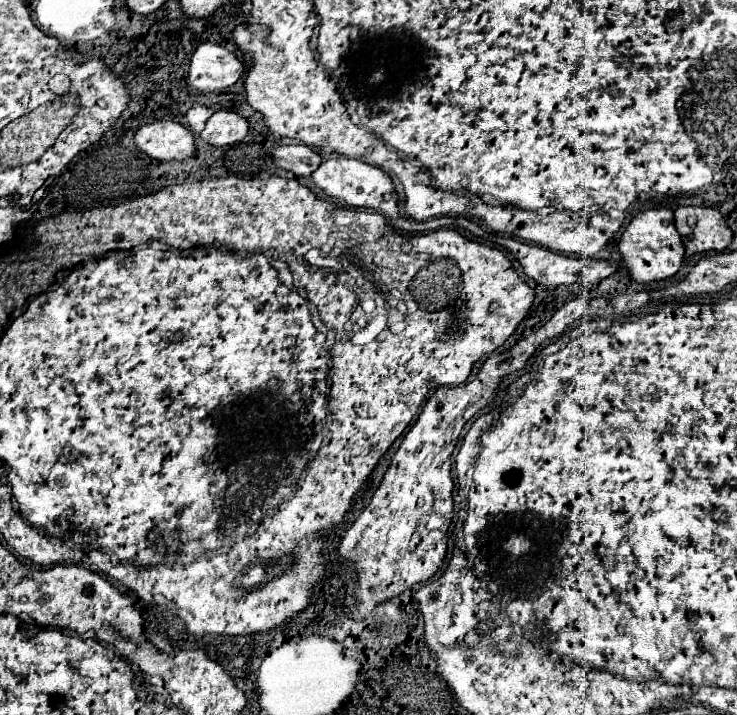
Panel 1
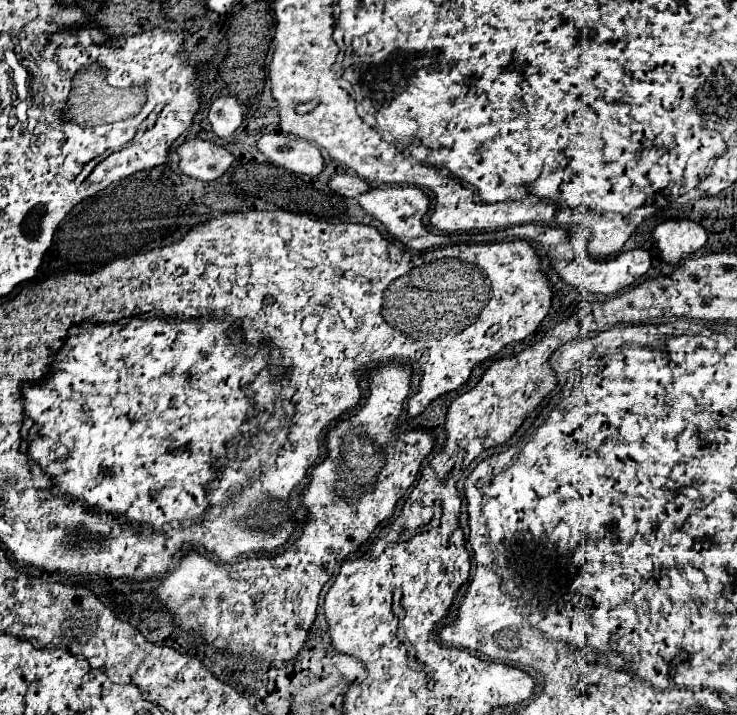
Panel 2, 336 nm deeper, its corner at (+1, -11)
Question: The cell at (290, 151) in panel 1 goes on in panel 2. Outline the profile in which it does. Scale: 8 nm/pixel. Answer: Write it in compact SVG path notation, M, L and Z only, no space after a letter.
M335 173L335 175L331 175L327 185L329 185L331 191L335 191L339 195L345 195L345 197L357 197L363 191L371 189L361 177L349 175L349 173Z

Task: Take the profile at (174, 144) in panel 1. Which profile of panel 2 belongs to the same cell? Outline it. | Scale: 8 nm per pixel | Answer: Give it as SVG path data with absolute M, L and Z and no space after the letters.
M201 139L185 141L177 147L177 155L179 169L185 175L201 181L213 181L221 177L233 163L233 155L227 149Z

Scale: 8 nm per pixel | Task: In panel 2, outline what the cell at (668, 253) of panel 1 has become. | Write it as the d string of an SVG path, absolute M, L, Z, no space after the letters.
M669 219L653 227L651 237L659 249L659 257L667 265L677 265L687 255L705 245L705 229L689 219Z

